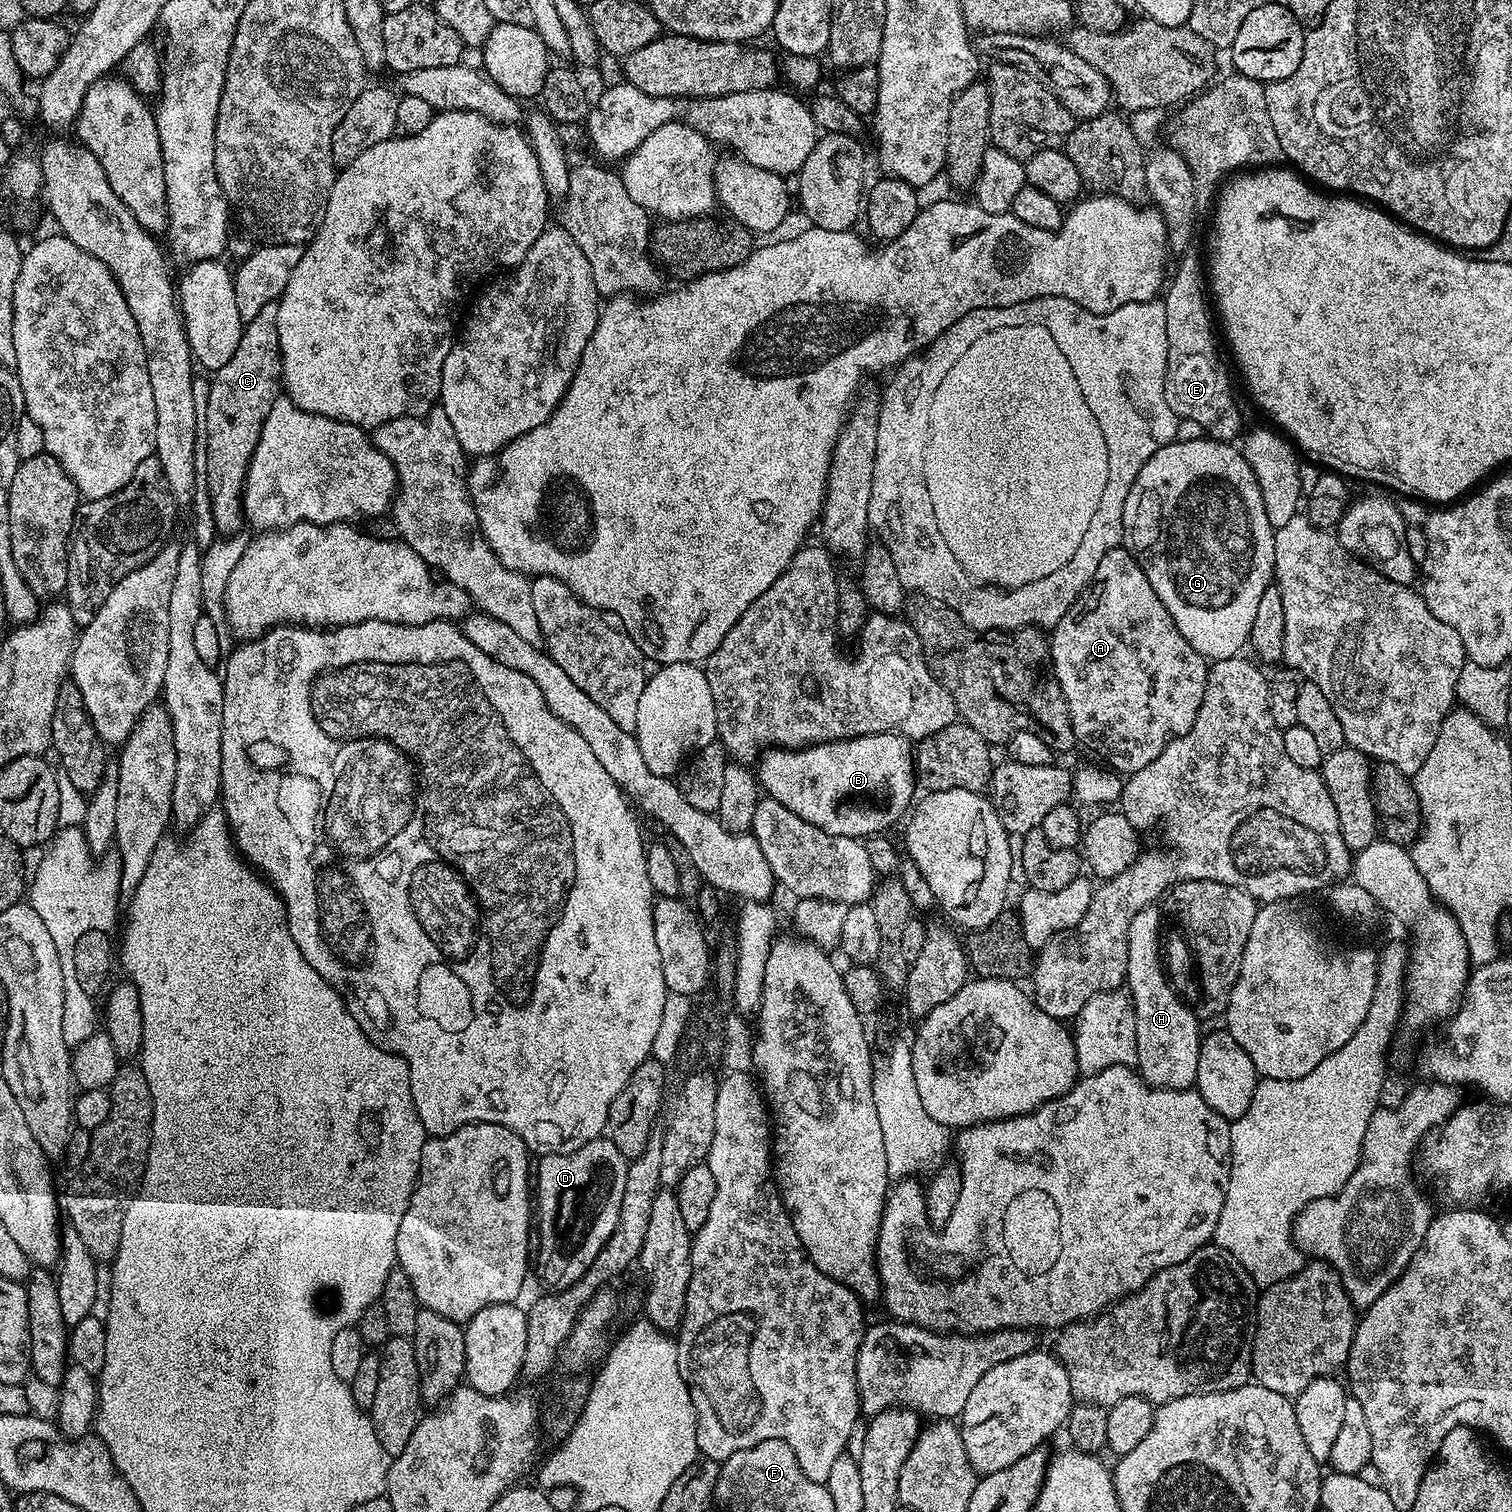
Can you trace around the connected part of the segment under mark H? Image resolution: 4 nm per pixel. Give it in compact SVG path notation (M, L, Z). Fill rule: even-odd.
M1159 907L1143 908L1134 914L1128 931L1128 949L1126 950L1126 966L1128 979L1126 991L1132 1001L1132 1009L1136 1015L1136 1044L1142 1049L1138 1054L1136 1068L1140 1077L1154 1088L1190 1088L1196 1083L1198 1074L1199 1045L1202 1039L1200 1024L1196 1016L1176 997L1168 976L1164 973L1164 964L1160 961L1160 912ZM1147 1044L1192 1044L1192 1048L1160 1048L1157 1052L1148 1053Z

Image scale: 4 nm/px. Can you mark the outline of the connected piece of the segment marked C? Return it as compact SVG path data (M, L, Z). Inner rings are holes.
M278 303L267 304L261 312L247 320L244 326L244 333L238 342L238 346L234 350L234 355L226 358L226 366L222 366L216 372L211 373L209 386L209 397L206 405L206 430L205 430L205 452L206 452L206 482L209 483L210 506L214 516L214 526L217 533L220 534L236 534L241 530L240 527L245 527L246 521L244 518L244 479L248 473L248 463L254 454L254 450L258 446L258 438L262 434L262 426L266 422L266 414L270 414L270 406L274 406L274 402L281 399L282 396L282 377L284 371L282 370L282 354L280 353L280 343L278 342Z

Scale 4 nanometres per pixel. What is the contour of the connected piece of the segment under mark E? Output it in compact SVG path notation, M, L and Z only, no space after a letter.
M1195 250L1183 253L1177 260L1180 261L1176 264L1176 273L1173 276L1171 273L1162 292L1162 303L1166 310L1168 351L1164 379L1166 402L1177 418L1197 421L1211 439L1232 442L1241 435L1245 424L1240 417L1240 408L1232 397L1232 388L1228 385L1228 376L1224 373L1223 362L1220 361L1220 348L1216 345L1218 328L1214 323L1210 292L1206 287L1206 264L1205 261L1204 264L1200 261Z

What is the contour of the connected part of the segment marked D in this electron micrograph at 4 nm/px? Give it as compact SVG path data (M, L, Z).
M607 1138L587 1140L573 1152L550 1152L539 1159L540 1165L534 1168L534 1200L538 1205L538 1224L540 1220L540 1249L534 1252L534 1276L545 1284L545 1289L561 1292L566 1290L566 1286L574 1286L574 1282L590 1270L594 1258L598 1258L598 1250L602 1250L610 1234L614 1234L614 1226L618 1226L618 1214L622 1210L628 1161L618 1146Z

